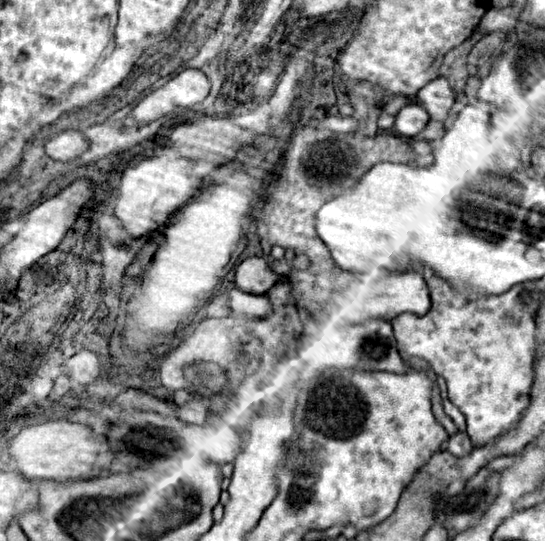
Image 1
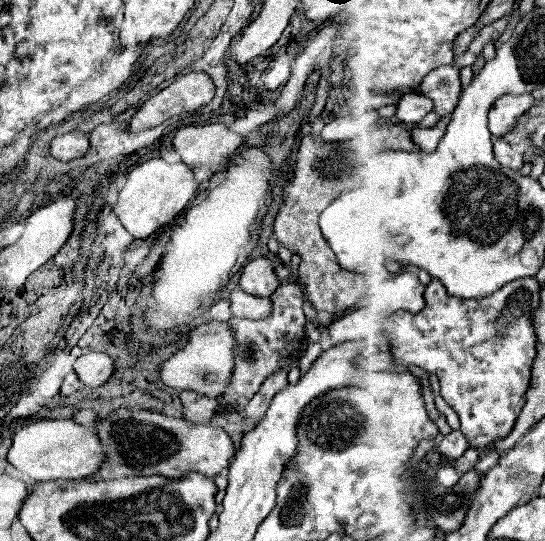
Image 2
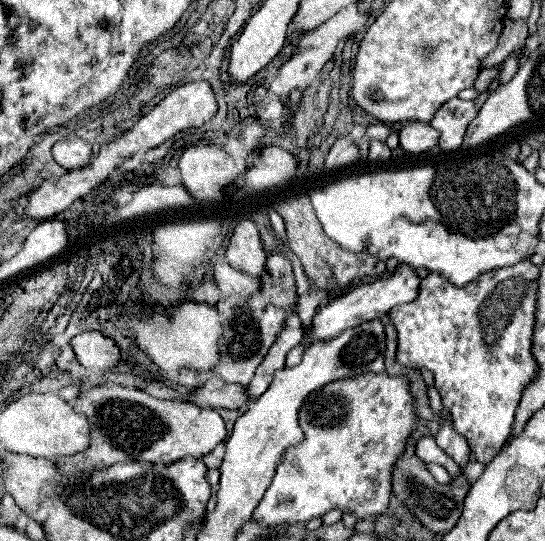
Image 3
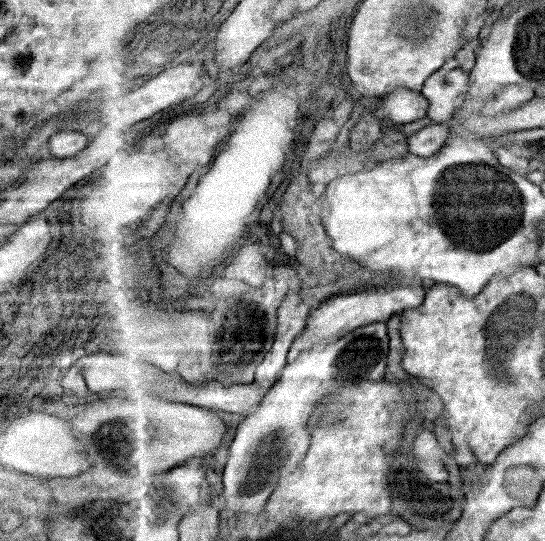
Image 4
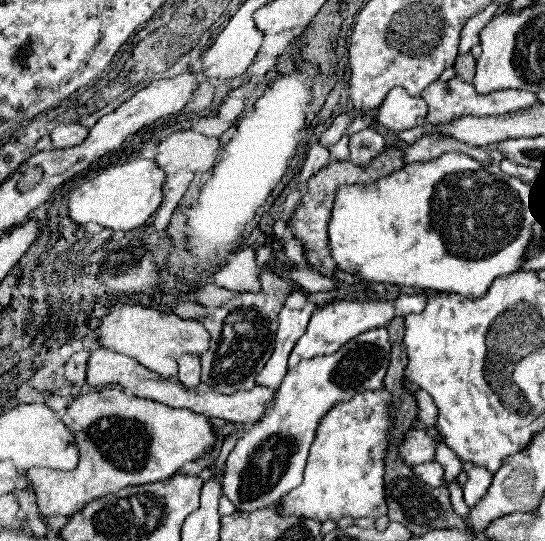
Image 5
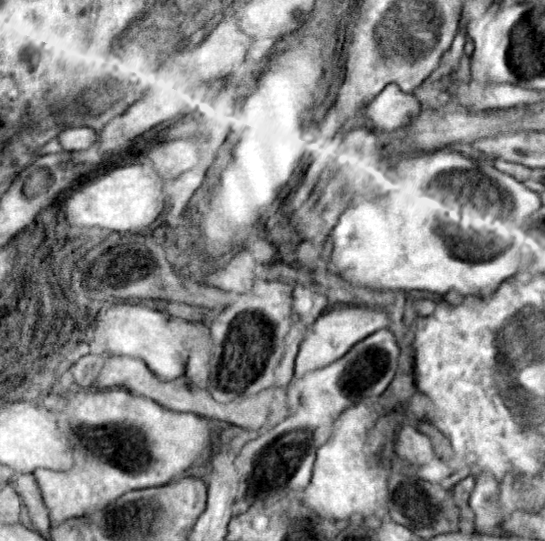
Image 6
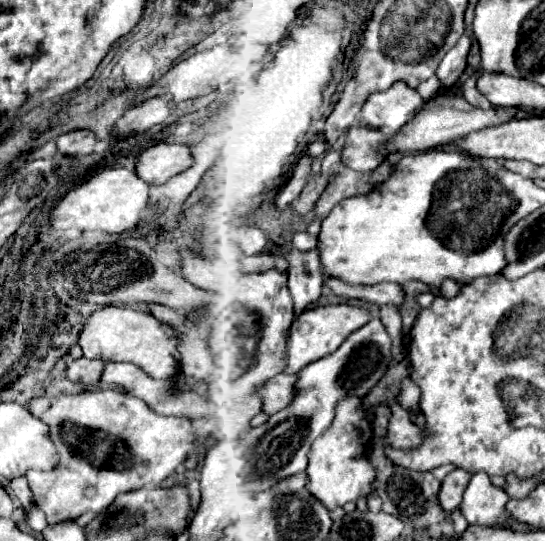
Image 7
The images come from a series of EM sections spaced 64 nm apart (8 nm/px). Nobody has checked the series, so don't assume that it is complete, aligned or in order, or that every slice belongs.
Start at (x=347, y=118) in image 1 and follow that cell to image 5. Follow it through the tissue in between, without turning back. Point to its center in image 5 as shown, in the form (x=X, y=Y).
(x=319, y=156)

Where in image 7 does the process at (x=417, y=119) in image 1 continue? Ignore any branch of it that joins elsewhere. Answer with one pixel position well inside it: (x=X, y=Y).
(x=391, y=109)

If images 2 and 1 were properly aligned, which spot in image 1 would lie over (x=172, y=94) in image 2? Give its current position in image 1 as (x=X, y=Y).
(x=166, y=92)

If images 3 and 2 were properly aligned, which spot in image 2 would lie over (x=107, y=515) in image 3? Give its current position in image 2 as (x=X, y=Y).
(x=112, y=534)

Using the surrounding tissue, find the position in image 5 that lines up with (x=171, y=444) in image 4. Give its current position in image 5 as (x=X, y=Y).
(x=173, y=451)

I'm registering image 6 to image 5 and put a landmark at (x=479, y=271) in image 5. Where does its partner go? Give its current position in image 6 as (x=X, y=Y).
(x=486, y=274)

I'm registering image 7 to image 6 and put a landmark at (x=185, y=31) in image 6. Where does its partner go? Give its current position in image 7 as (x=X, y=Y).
(x=192, y=40)

